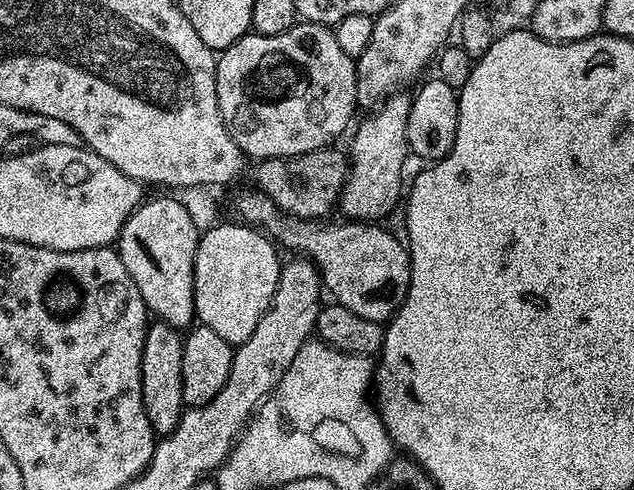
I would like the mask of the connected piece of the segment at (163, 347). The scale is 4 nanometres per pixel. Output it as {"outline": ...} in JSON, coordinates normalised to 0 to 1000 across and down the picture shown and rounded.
{"outline":[[[235,659],[230,698],[224,706],[224,820],[230,853],[237,853],[248,892],[265,890],[281,869],[285,841],[293,827],[287,812],[287,714],[285,680],[267,661]]]}

